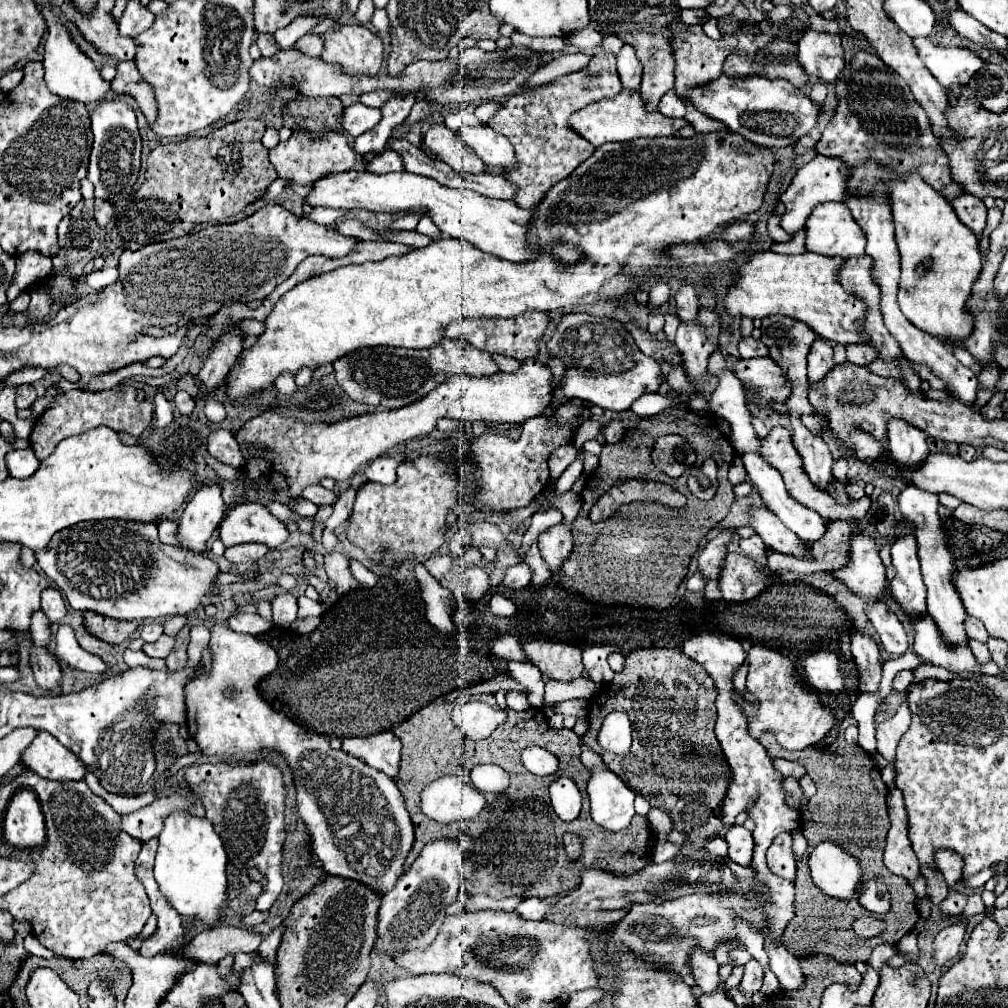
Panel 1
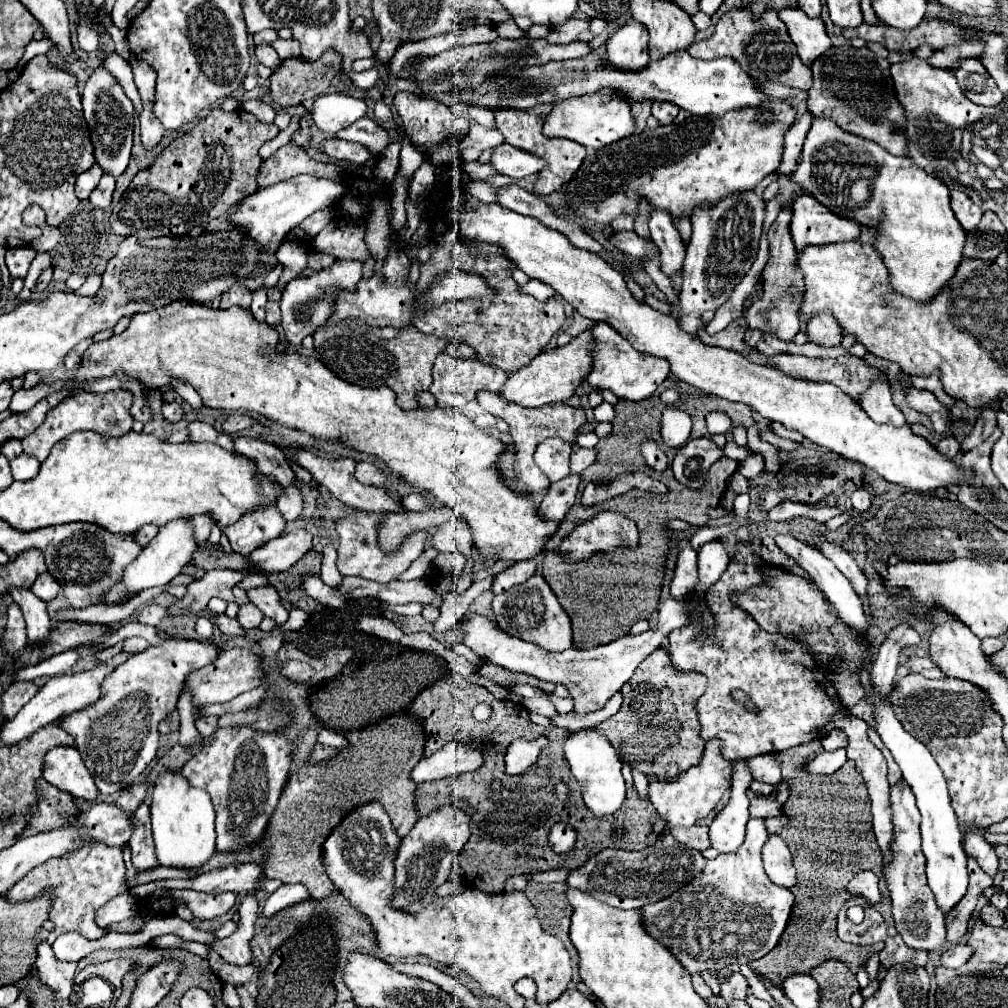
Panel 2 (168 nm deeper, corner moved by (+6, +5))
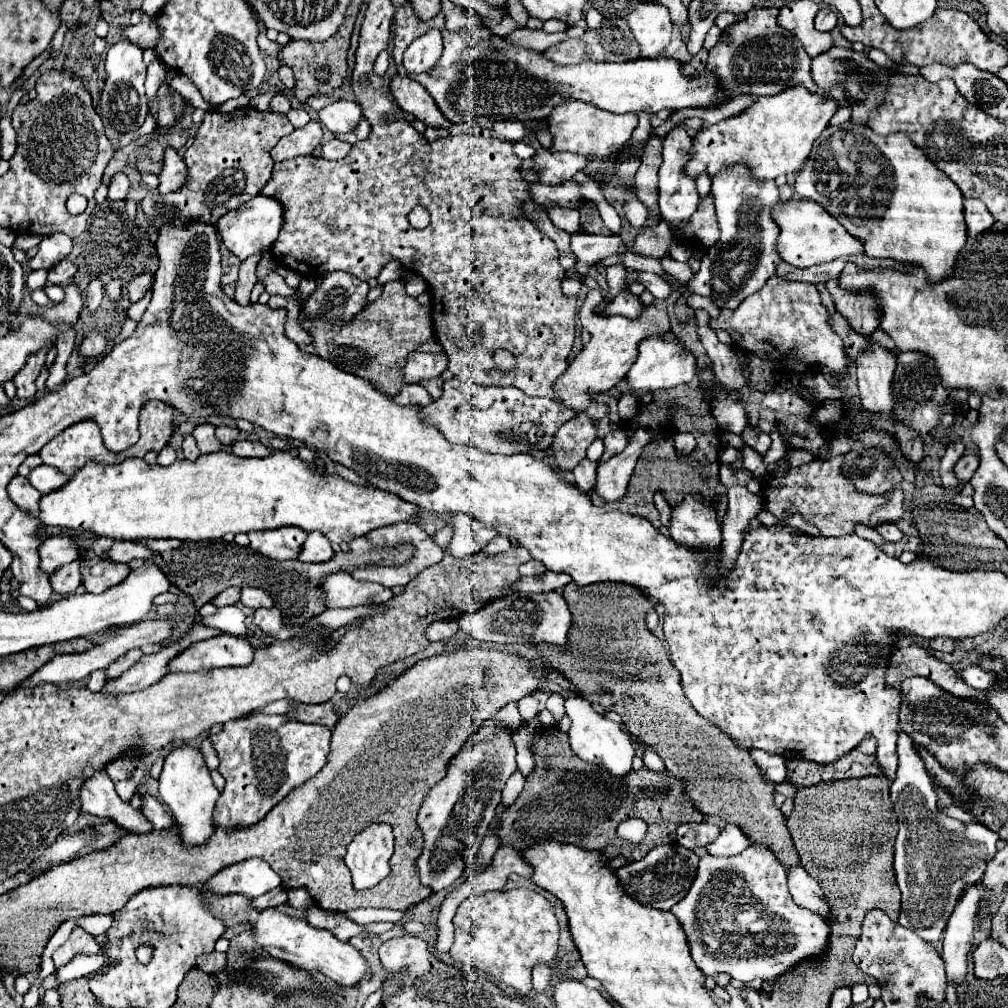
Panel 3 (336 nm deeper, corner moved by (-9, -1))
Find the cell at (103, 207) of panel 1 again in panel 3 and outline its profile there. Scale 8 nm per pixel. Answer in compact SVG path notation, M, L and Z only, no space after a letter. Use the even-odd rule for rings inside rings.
M115 173L111 177L111 183L109 183L109 199L113 199L113 201L125 199L127 191L129 191L129 179L127 179L127 175L125 173Z

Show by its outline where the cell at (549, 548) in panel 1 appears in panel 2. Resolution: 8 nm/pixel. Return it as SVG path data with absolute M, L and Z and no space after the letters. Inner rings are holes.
M564 477L562 481L556 481L548 487L548 493L540 505L540 517L544 521L552 521L552 523L560 523L564 519L564 515L568 513L568 509L574 505L576 493L578 493L578 483L580 477Z

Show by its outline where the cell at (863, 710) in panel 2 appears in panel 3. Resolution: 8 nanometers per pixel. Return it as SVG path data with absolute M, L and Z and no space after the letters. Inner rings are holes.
M901 731L897 739L897 755L899 769L891 783L891 801L899 821L899 835L895 841L895 873L897 885L903 893L899 923L933 943L941 939L947 919L963 891L981 879L987 863L995 855L999 835L977 821L965 825L951 817L937 817L937 809L933 809L935 791L931 779L925 773L923 761L915 755L911 737Z

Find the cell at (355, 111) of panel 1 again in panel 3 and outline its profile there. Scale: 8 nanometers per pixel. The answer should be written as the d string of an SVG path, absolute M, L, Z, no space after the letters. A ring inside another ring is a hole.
M337 99L319 111L319 121L331 133L353 131L361 117L363 117L361 107L355 101L345 101L345 99Z

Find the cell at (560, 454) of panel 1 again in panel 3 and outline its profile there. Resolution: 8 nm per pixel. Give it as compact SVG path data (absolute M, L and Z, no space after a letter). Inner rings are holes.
M583 459L573 469L573 475L575 475L575 485L581 491L591 491L591 487L595 487L595 479L597 479L597 463L593 463L589 459Z

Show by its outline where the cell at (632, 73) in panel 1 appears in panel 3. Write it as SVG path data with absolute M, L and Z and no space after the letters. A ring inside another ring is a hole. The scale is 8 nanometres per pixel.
M639 1L635 9L627 15L627 23L639 43L641 57L661 55L667 49L673 23L665 5Z

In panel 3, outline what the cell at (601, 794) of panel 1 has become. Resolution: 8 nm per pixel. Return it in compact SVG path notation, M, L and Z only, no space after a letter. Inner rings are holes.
M567 697L565 711L567 711L567 717L571 719L569 745L583 761L599 765L605 771L611 771L611 775L625 775L627 771L631 771L631 759L635 755L635 749L631 745L629 735L625 731L621 731L621 727L617 723L599 715L591 707L591 703L583 697Z

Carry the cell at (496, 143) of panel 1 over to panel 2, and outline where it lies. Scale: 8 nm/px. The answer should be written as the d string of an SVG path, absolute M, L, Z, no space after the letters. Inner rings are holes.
M508 143L498 145L492 151L492 159L490 165L500 173L500 175L508 175L514 179L526 177L526 175L534 175L538 173L546 163L542 159L538 159L536 155L530 155L526 151L520 151Z

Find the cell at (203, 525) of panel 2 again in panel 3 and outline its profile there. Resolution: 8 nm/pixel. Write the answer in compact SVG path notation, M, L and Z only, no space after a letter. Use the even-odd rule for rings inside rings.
M142 539L139 543L145 544L149 549L156 553L162 553L163 551L170 551L171 549L177 549L183 545L183 541L179 539Z

